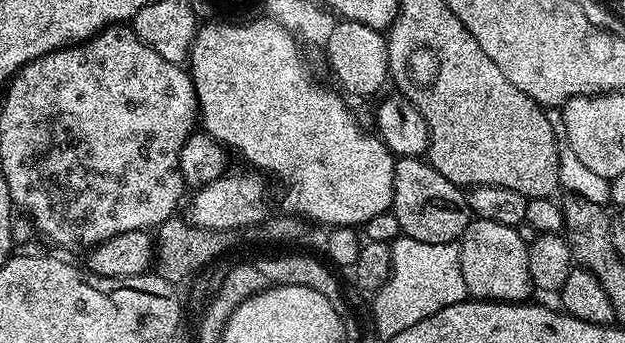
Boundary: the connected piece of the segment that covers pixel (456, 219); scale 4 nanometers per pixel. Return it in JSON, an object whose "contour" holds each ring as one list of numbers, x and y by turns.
{"contour":[[397,158,393,164,393,214,399,216,399,228,402,235,415,240,423,240,423,244,447,244,457,242,471,221,471,211,466,191,460,186,451,184,447,176,443,176,428,161,421,158]]}

